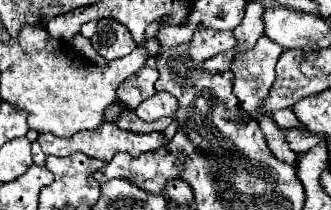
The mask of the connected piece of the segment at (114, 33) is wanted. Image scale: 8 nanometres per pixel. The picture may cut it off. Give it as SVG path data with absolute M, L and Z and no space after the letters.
M103 18L97 24L97 32L91 38L91 44L95 52L105 60L115 60L121 56L127 56L135 50L135 42L131 40L131 34L123 24Z

